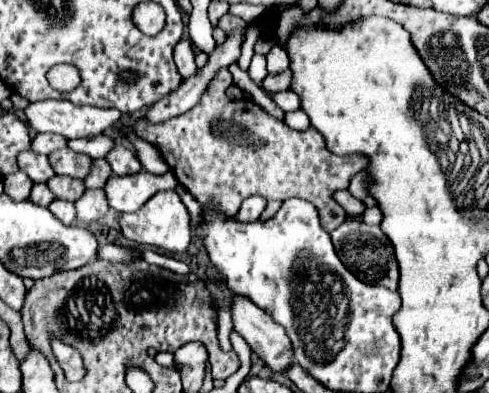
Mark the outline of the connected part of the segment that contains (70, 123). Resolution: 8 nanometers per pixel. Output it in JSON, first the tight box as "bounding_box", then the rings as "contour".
{"bounding_box":[25,100,121,140],"contour":[[[43,100],[43,102],[33,102],[25,108],[25,116],[31,128],[37,132],[53,132],[61,134],[67,140],[73,138],[83,138],[83,136],[97,136],[105,132],[109,126],[113,126],[121,112],[113,108],[95,108],[95,106],[75,106],[71,102],[57,102],[57,100]]]}

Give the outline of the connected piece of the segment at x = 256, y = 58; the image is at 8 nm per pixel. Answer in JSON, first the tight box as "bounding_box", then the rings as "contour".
{"bounding_box":[249,54,267,84],"contour":[[[253,54],[251,66],[249,66],[249,76],[255,80],[255,84],[261,84],[261,80],[267,76],[267,70],[265,70],[265,56]]]}

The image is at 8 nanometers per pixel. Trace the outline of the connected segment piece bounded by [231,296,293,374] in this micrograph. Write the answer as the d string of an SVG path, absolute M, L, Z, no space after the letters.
M247 298L233 300L233 326L251 350L273 370L283 374L293 364L293 348L285 330Z

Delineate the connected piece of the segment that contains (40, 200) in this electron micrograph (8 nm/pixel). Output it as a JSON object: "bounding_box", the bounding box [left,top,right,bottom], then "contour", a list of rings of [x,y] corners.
{"bounding_box":[29,184,55,206],"contour":[[[35,184],[29,196],[31,202],[37,202],[39,206],[49,206],[55,200],[55,194],[47,188],[47,184]]]}

